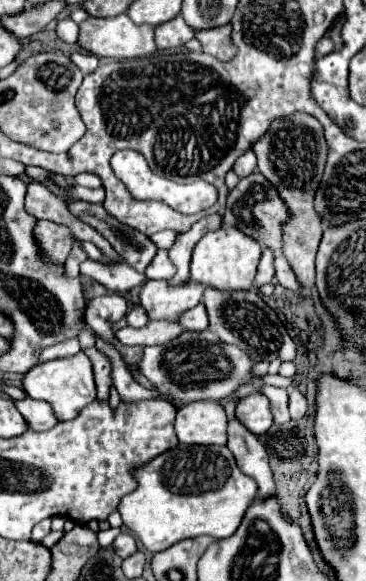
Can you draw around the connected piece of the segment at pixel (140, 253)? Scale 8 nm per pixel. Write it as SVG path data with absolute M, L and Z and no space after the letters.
M73 202L69 204L69 210L93 226L103 238L111 242L111 246L123 256L123 260L133 266L137 272L145 272L147 264L153 260L157 248L155 244L141 232L131 230L129 226L119 224L115 218L111 218L101 204L89 204L89 202Z

